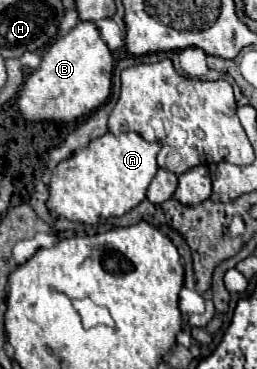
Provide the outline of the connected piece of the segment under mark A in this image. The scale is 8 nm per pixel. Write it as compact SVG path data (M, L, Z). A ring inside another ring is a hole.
M106 133L92 139L88 147L78 149L74 157L56 165L48 185L48 211L84 225L108 217L122 217L146 197L146 189L158 171L156 153L158 145L146 143L138 133L122 133L120 137Z

